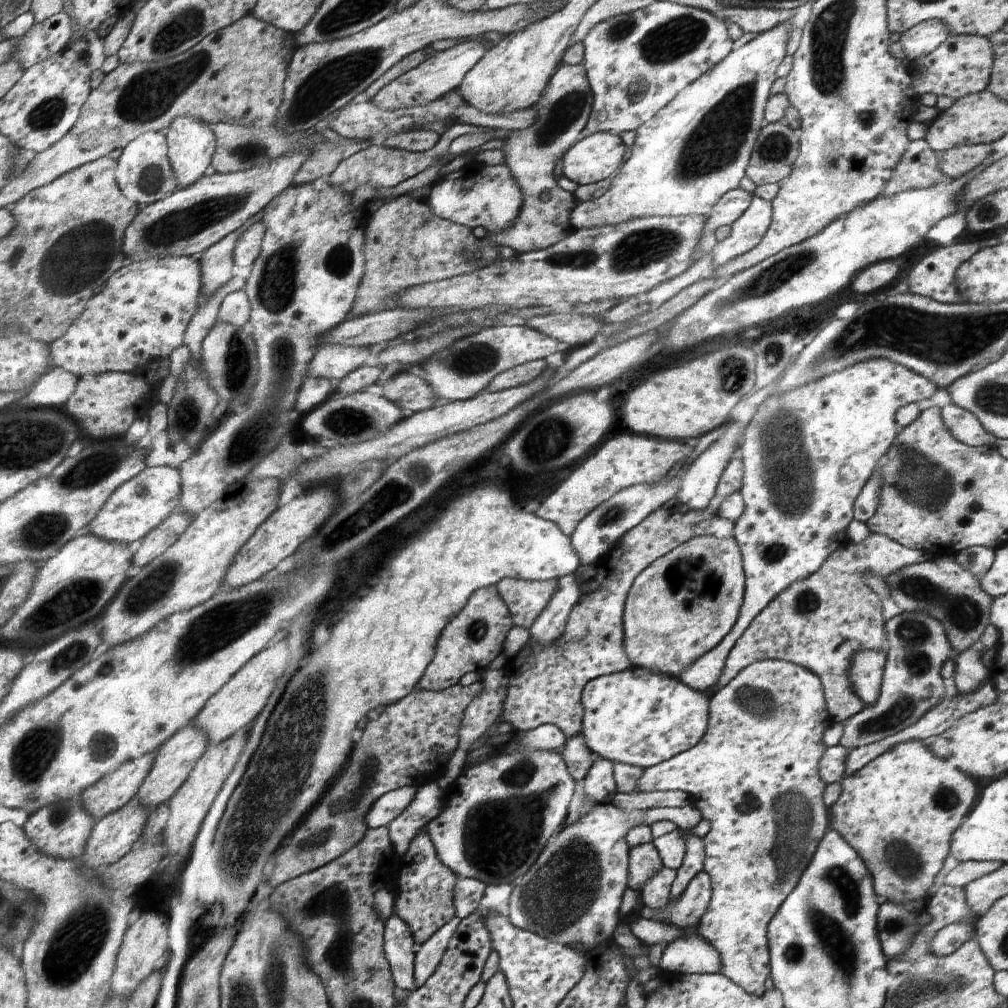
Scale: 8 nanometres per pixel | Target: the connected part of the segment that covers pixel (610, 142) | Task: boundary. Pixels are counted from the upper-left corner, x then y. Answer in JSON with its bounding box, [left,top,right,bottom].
[563,131,624,185]

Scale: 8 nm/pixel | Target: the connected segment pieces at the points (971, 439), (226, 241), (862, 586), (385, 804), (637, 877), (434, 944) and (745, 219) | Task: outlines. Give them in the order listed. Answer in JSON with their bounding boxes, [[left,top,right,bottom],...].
[[941,404,997,447],[200,209,265,300],[720,533,930,724],[365,786,417,829],[628,843,663,892],[413,916,460,989],[712,195,772,270]]

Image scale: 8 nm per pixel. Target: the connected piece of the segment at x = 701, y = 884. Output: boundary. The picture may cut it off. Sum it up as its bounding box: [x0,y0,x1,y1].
[641,870,712,930]

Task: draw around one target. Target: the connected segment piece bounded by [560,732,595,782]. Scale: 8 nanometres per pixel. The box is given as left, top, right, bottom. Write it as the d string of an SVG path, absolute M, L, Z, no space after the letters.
M581 732L576 737L566 738L560 754L564 758L573 780L576 782L584 780L593 764L595 754L586 746Z

